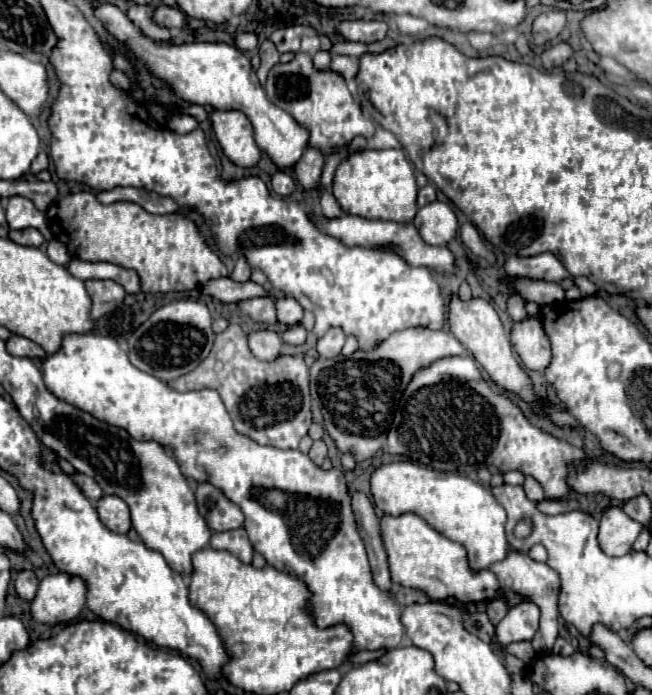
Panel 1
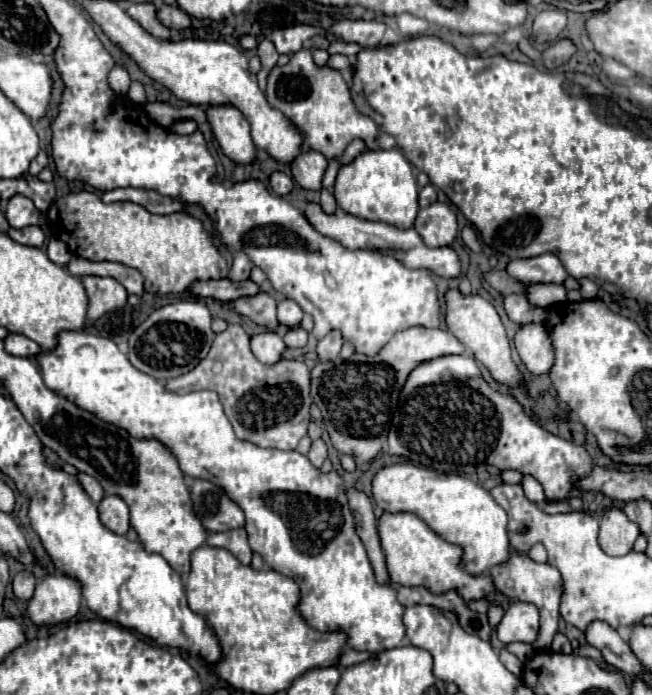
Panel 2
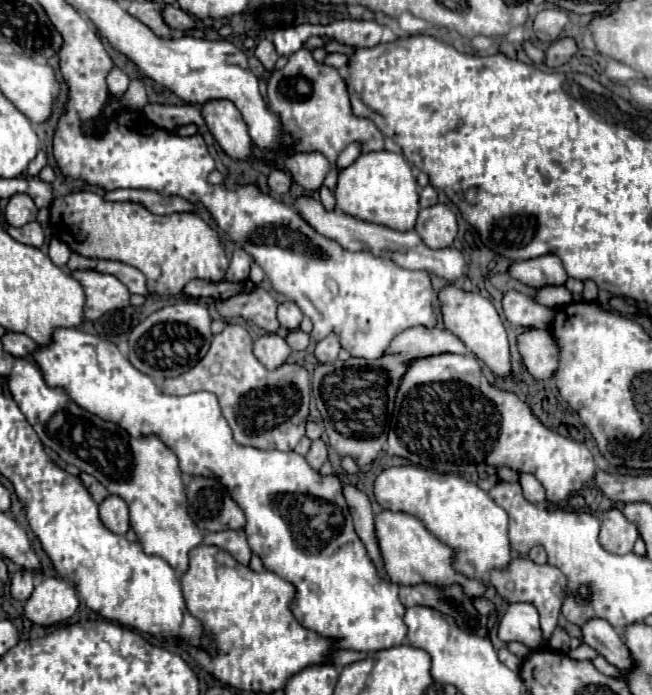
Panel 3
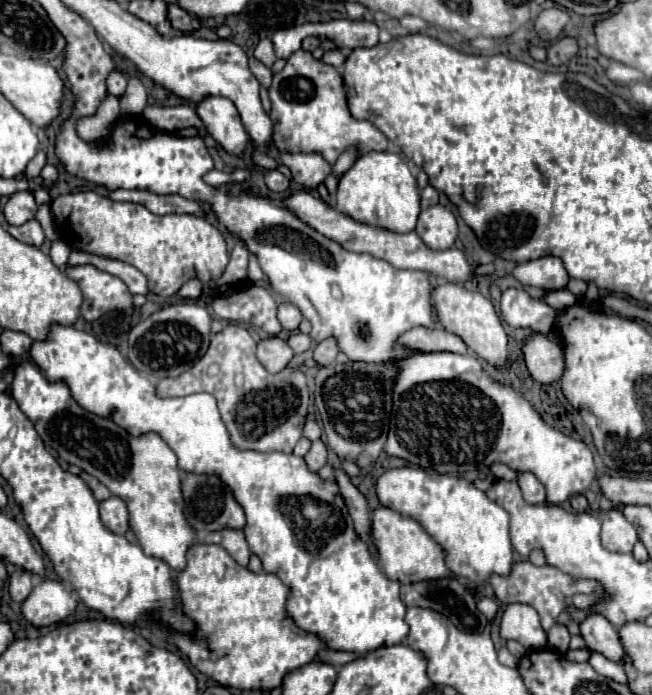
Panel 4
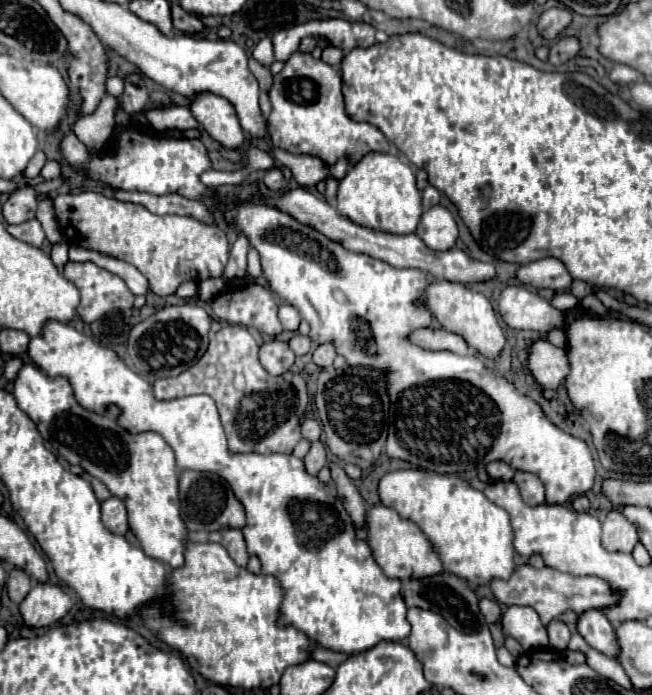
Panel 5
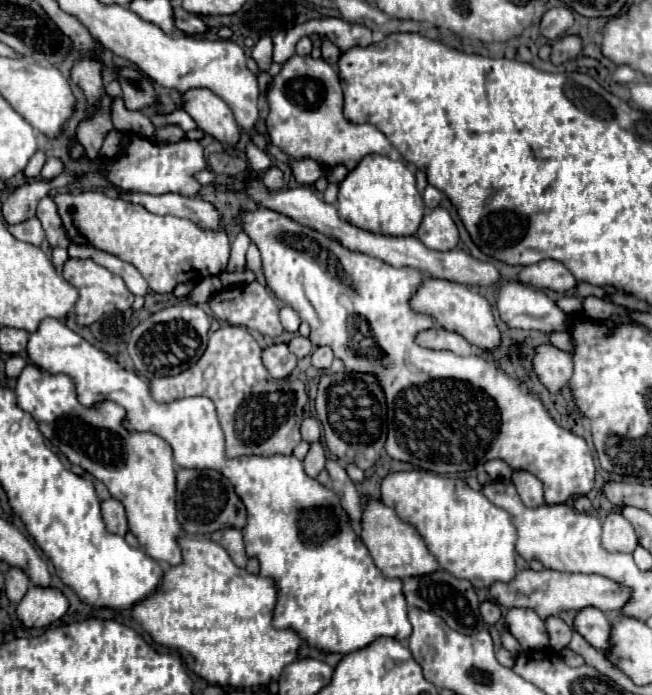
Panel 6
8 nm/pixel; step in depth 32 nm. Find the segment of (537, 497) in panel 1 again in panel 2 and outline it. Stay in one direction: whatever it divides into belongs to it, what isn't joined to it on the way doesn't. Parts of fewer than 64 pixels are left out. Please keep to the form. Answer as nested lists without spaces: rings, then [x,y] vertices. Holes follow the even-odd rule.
[[[524,476],[524,480],[522,480],[522,488],[524,488],[524,494],[526,494],[526,498],[528,498],[530,502],[534,502],[534,504],[542,504],[542,502],[546,502],[546,498],[544,498],[544,490],[542,490],[542,486],[540,486],[540,482],[538,482],[536,478],[532,478],[532,476]]]

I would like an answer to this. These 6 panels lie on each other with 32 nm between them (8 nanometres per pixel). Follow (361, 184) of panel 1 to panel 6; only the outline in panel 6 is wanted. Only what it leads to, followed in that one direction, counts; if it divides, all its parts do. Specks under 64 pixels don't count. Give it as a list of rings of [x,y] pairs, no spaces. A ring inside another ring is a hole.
[[[382,154],[364,156],[358,166],[348,172],[348,176],[340,182],[336,208],[342,220],[358,228],[390,236],[416,234],[424,216],[424,202],[422,194],[416,190],[414,174],[402,160],[392,160]]]

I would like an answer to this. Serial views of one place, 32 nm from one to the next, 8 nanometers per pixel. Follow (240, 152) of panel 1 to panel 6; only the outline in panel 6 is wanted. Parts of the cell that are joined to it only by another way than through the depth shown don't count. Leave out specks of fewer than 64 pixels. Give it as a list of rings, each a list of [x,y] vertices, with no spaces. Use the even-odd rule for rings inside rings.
[[[190,90],[182,94],[182,106],[206,134],[228,146],[238,144],[240,126],[236,124],[232,110],[224,100],[220,100],[220,96],[210,90]]]

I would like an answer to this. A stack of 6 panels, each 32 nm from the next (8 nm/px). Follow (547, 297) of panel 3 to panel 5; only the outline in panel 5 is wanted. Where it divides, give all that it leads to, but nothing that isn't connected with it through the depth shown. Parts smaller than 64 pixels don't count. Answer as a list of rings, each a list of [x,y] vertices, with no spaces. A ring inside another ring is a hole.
[[[558,292],[558,294],[554,294],[554,296],[550,298],[550,304],[552,304],[554,308],[562,310],[562,312],[568,312],[568,310],[580,306],[580,300],[578,300],[576,296],[572,296],[570,292]]]

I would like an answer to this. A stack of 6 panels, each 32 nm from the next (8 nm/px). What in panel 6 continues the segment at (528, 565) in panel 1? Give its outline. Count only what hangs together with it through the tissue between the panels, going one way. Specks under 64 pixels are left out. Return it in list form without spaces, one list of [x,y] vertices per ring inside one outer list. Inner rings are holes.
[[[524,568],[508,584],[494,582],[490,586],[490,594],[504,608],[514,608],[514,606],[532,608],[542,620],[546,620],[550,616],[558,616],[564,610],[580,612],[588,606],[594,606],[606,614],[614,614],[624,606],[624,602],[630,596],[630,590],[598,574],[566,574],[566,572],[556,572],[550,568],[536,572],[532,568]]]

